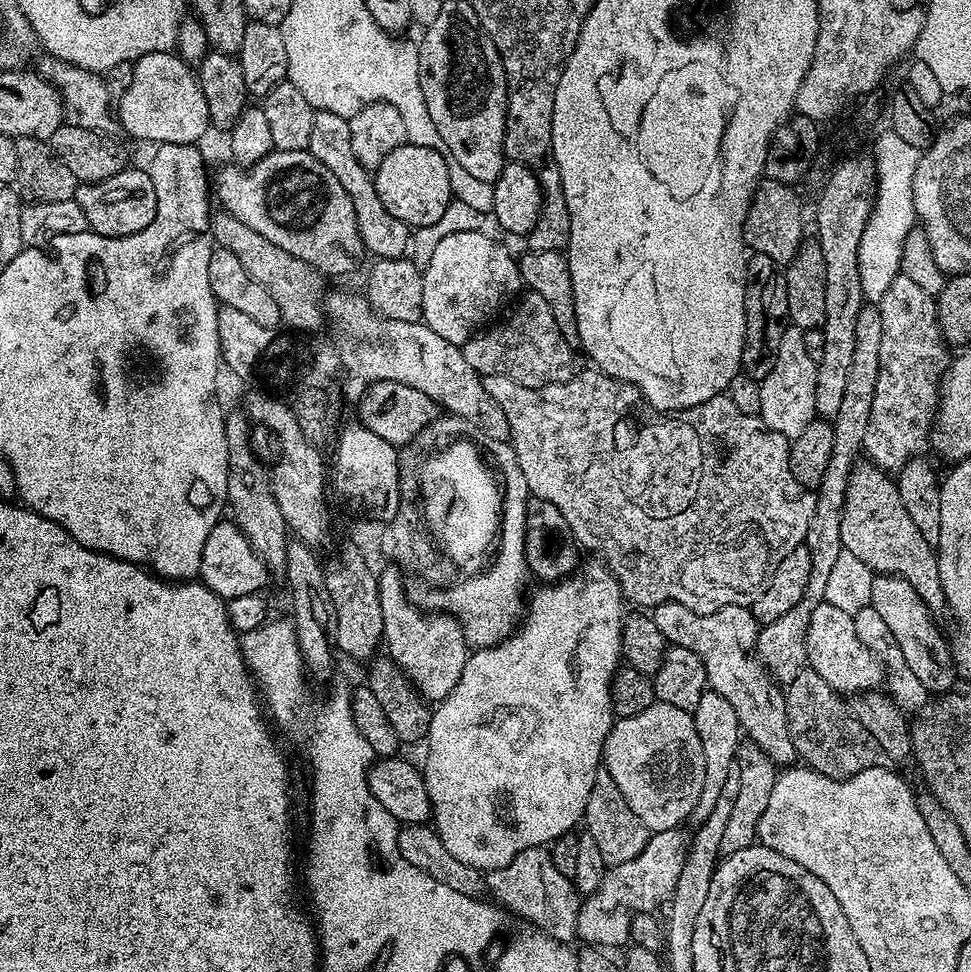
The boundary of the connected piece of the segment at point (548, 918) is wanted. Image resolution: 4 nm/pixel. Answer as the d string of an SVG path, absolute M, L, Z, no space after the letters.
M547 847L522 850L510 863L487 873L486 892L501 909L513 912L524 920L529 920L533 929L539 930L561 942L577 939L576 922L580 913L581 897L573 881L558 874Z

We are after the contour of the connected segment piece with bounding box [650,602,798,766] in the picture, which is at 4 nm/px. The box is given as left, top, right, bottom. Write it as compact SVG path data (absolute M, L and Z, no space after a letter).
M666 602L651 609L654 626L662 630L665 641L669 645L686 650L694 650L698 658L702 658L702 666L706 670L708 688L722 694L730 706L734 706L734 714L738 714L738 722L743 735L751 743L756 744L778 766L792 766L798 760L798 744L792 741L792 728L788 725L788 704L784 701L781 685L773 679L768 670L760 663L754 651L758 625L752 616L751 607L743 604L722 606L722 610L714 610L710 614L702 614L682 606L678 602Z

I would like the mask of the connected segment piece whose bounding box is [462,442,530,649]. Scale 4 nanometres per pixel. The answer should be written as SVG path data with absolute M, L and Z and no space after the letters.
M505 442L496 450L500 450L500 454L504 456L504 470L508 474L510 494L516 496L516 504L512 504L514 506L512 510L518 512L518 520L506 520L506 540L510 546L516 546L516 552L504 552L502 562L496 564L490 576L474 578L464 586L464 596L472 596L472 600L462 600L466 606L466 614L468 614L468 629L464 631L464 640L473 649L493 648L494 638L498 644L498 634L502 630L511 636L526 608L525 597L520 597L520 591L524 588L524 576L529 575L528 564L524 561L524 523L526 522L526 502L530 493L511 443Z

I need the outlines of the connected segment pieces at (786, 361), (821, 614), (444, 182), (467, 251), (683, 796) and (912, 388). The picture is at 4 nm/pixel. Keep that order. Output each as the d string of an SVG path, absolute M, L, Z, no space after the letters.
M795 326L785 327L782 342L778 342L778 358L774 362L774 370L759 381L762 394L760 419L766 427L789 438L802 434L810 422L817 419L814 406L814 382L816 381L817 361L806 354L806 338L804 329Z
M821 602L817 604L814 614L810 614L810 626L806 634L808 668L811 669L815 676L822 678L822 682L826 682L833 690L841 694L847 694L847 692L856 692L852 694L870 692L879 689L886 680L885 670L878 662L878 658L873 656L870 650L866 650L866 646L862 646L862 642L858 638L858 630L854 630L852 618L853 613L846 610L838 610L838 606Z
M406 142L390 150L390 154L386 154L386 158L382 158L382 162L374 170L376 189L378 198L382 198L382 206L386 206L386 210L394 214L394 218L398 218L412 230L438 222L438 218L446 214L446 206L454 199L453 169L450 164L448 169L447 163L449 161L445 153L435 152L433 148L426 146Z
M487 231L455 232L438 246L434 246L434 254L430 254L430 262L423 265L424 285L422 286L422 317L423 323L428 325L434 334L446 338L446 342L463 345L474 335L477 335L493 319L492 315L522 288L520 278L520 265L517 257L511 256L498 241L492 236L487 236Z
M653 702L646 710L633 716L619 717L608 731L602 753L602 766L614 778L618 790L622 790L622 798L638 814L638 818L648 827L649 833L680 828L683 820L691 817L694 806L698 802L698 794L702 794L702 782L706 779L706 766L702 758L702 742L698 738L698 730L692 721L692 713L678 710L678 706Z
M903 275L894 278L894 282L890 284L886 294L882 294L882 298L878 302L880 309L880 317L882 318L882 346L878 349L878 386L874 386L874 406L870 406L870 426L868 432L864 435L863 451L868 452L867 459L875 464L877 468L889 474L899 473L901 468L906 466L906 462L917 459L924 451L929 451L930 437L934 431L936 423L936 414L940 402L940 386L944 379L944 373L947 372L950 363L949 345L944 342L944 333L940 330L940 315L936 313L936 301L930 294L926 294L913 279Z

